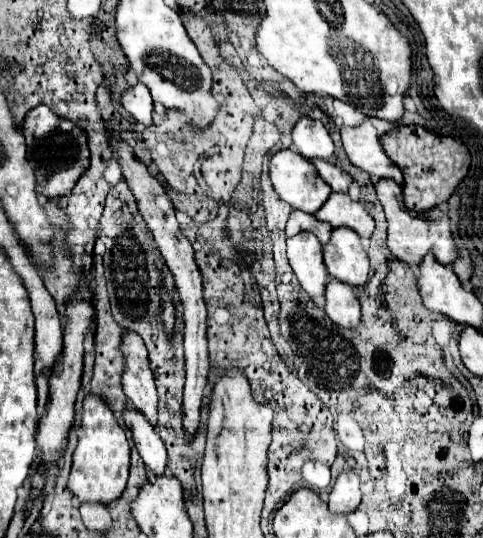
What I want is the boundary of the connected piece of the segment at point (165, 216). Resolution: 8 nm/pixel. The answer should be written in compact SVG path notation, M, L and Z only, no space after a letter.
M121 142L121 150L113 152L117 162L121 164L123 178L127 180L139 212L143 220L147 222L149 230L153 232L153 238L165 258L165 264L175 276L181 308L183 308L183 320L185 320L185 364L187 364L187 382L185 382L185 392L183 392L183 428L187 430L187 436L195 436L199 428L199 408L201 408L201 398L205 394L205 384L207 384L207 374L209 374L209 350L207 350L207 310L205 310L205 300L203 300L203 284L201 284L201 274L199 268L193 260L193 248L189 240L181 234L181 228L175 220L175 208L171 204L171 198L167 196L165 188L161 182L149 174L147 166L139 162L133 154L133 150Z

